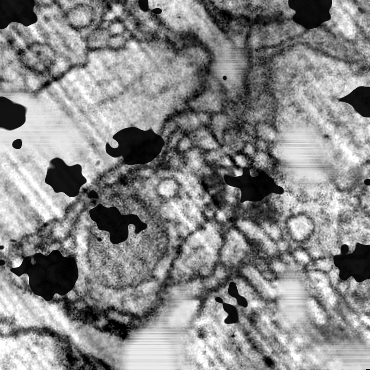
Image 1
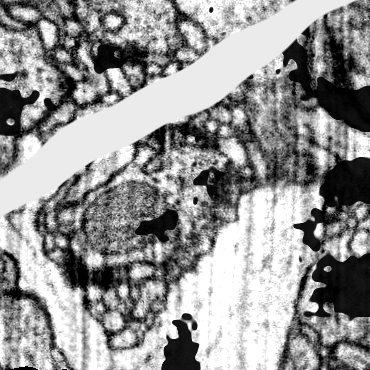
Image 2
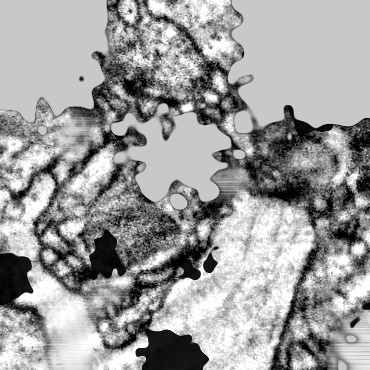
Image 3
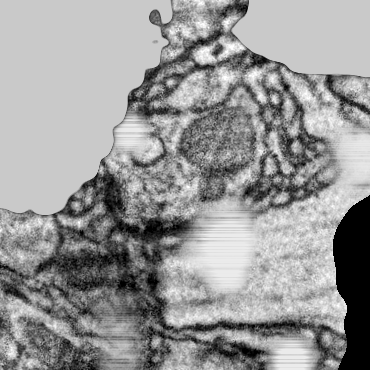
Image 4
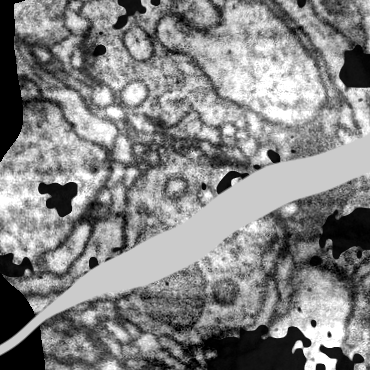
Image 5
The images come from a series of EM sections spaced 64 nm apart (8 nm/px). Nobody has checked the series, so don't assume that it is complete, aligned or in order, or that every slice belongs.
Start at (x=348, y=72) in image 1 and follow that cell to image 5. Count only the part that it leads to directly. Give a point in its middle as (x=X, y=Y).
(x=251, y=57)

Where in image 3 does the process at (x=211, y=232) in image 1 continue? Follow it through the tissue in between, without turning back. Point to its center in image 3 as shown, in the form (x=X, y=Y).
(x=73, y=199)

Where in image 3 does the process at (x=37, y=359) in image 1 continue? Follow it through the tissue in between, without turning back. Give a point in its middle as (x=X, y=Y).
(x=15, y=347)

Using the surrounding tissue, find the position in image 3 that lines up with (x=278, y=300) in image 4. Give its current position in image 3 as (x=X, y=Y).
(x=255, y=331)

